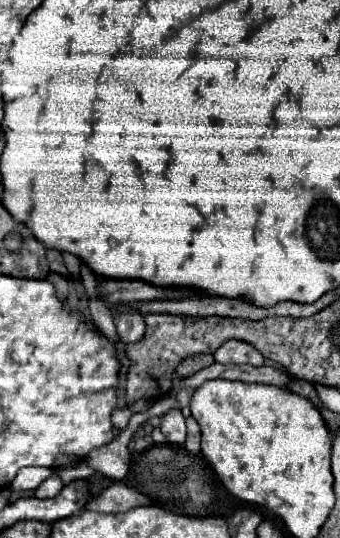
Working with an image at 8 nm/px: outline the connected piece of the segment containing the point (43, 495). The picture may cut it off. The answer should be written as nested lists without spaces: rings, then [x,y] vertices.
[[[53,473],[45,483],[41,483],[41,487],[35,491],[35,497],[39,499],[49,499],[49,497],[55,497],[63,487],[63,481],[57,473]]]

